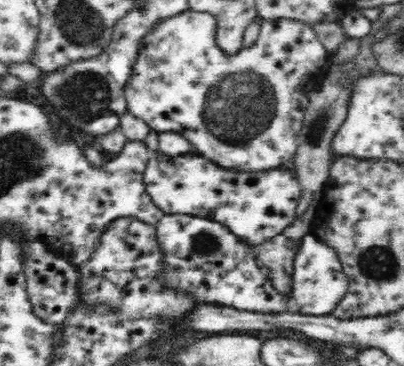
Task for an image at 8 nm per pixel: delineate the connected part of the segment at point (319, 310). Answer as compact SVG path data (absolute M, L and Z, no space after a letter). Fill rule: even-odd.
M308 235L301 240L293 265L291 298L297 310L315 316L331 315L348 288L348 277L343 273L338 253L314 235Z

